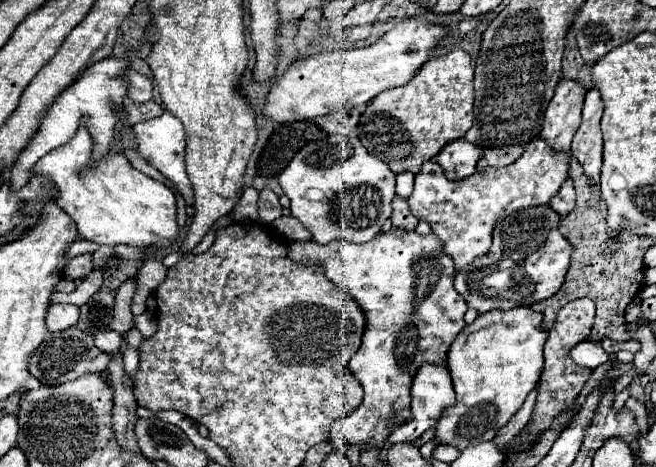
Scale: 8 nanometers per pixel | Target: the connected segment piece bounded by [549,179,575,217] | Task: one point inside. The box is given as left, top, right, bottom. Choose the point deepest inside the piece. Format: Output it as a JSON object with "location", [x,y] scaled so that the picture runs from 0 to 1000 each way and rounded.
{"location":[860,430]}

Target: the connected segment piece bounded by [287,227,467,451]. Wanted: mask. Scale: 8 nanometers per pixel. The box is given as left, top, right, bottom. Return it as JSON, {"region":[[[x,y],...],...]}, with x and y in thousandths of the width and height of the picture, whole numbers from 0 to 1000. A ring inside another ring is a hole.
{"region":[[[596,486],[587,499],[578,499],[569,516],[556,525],[541,525],[532,516],[505,516],[502,525],[483,525],[480,516],[441,516],[438,550],[456,567],[489,567],[492,585],[502,602],[517,610],[529,623],[550,657],[556,675],[556,709],[553,730],[541,764],[532,773],[532,790],[538,807],[550,820],[556,850],[544,880],[523,893],[520,901],[508,906],[505,914],[505,949],[511,961],[526,966],[535,953],[544,961],[572,957],[575,966],[584,961],[596,914],[614,910],[623,901],[623,824],[630,803],[645,777],[678,777],[681,752],[691,726],[706,709],[709,687],[706,675],[712,653],[706,636],[691,615],[694,567],[681,542],[672,542],[672,516],[657,503],[639,503],[633,495],[614,495],[608,486]]]}

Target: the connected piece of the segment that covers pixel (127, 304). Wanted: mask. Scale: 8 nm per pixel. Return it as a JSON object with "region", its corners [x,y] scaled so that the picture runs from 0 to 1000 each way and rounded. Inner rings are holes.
{"region":[[[191,602],[175,632],[175,657],[166,700],[178,713],[194,713],[203,704],[203,670],[200,670],[200,640],[206,627],[206,602]]]}

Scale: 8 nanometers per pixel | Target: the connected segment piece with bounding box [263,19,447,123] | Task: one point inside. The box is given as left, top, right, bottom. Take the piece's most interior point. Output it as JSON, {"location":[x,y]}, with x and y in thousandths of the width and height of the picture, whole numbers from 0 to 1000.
{"location":[503,173]}

